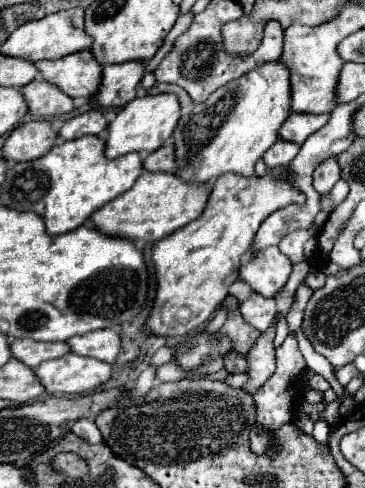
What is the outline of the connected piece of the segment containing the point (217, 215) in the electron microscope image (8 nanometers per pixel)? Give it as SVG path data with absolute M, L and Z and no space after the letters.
M286 167L270 169L264 177L240 179L238 175L224 175L224 179L216 179L202 215L156 241L152 247L152 265L158 287L144 333L186 337L200 329L222 305L228 287L238 279L240 261L250 249L260 223L288 203L302 205L304 195L290 187Z

